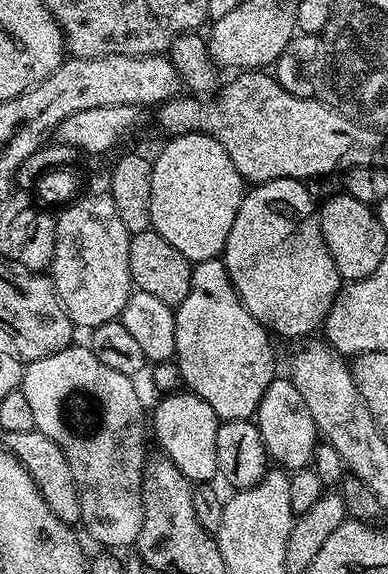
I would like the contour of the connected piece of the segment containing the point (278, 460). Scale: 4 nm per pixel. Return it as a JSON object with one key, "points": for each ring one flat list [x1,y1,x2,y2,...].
{"points":[[275,376,270,381,258,405,256,421,271,463,277,464,287,472,305,470,313,463,314,452,320,445,318,425,316,420,312,420,308,404,304,404,300,391,289,377]]}

